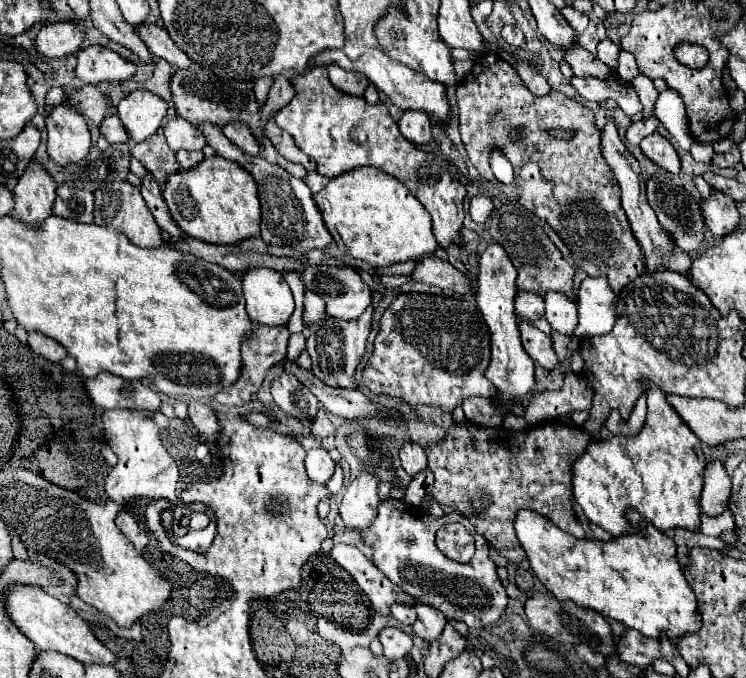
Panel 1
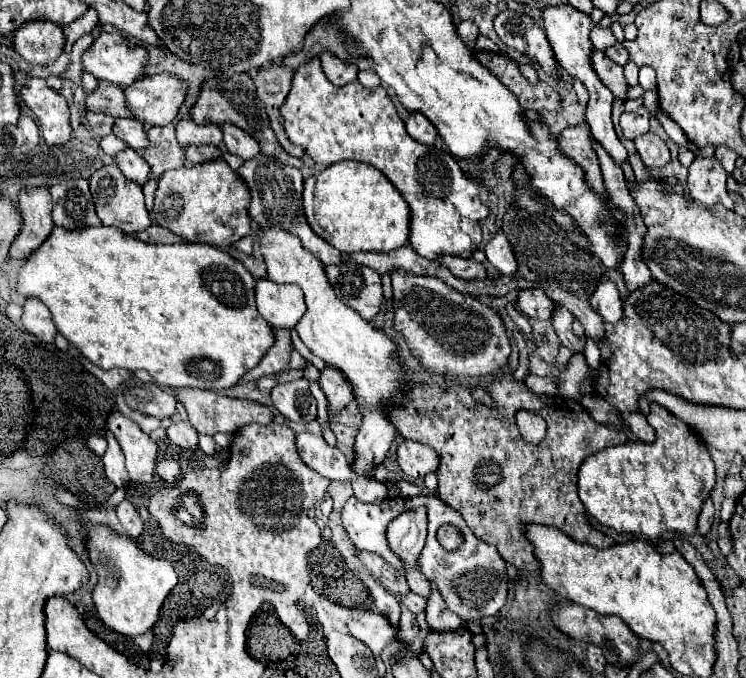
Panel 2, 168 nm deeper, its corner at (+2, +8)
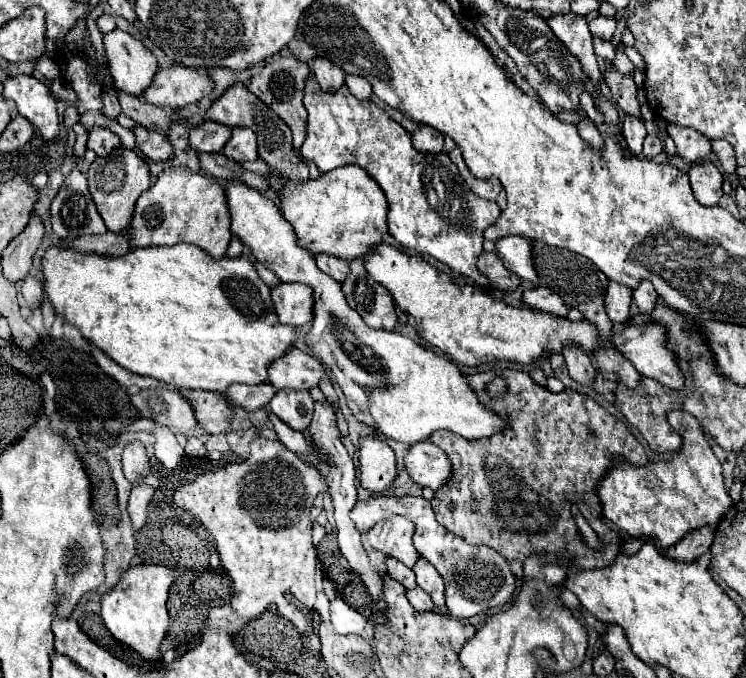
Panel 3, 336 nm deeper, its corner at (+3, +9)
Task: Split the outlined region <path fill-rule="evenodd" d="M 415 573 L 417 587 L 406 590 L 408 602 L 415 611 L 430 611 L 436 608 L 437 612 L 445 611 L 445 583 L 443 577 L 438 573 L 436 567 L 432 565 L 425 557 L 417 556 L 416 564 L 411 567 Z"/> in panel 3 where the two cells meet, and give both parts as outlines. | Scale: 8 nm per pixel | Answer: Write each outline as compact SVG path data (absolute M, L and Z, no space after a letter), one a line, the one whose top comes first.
M417 556L416 564L411 569L415 573L417 586L432 597L437 612L445 611L445 583L436 567L425 557Z
M419 586L406 590L406 596L415 611L430 611L435 608L432 597Z

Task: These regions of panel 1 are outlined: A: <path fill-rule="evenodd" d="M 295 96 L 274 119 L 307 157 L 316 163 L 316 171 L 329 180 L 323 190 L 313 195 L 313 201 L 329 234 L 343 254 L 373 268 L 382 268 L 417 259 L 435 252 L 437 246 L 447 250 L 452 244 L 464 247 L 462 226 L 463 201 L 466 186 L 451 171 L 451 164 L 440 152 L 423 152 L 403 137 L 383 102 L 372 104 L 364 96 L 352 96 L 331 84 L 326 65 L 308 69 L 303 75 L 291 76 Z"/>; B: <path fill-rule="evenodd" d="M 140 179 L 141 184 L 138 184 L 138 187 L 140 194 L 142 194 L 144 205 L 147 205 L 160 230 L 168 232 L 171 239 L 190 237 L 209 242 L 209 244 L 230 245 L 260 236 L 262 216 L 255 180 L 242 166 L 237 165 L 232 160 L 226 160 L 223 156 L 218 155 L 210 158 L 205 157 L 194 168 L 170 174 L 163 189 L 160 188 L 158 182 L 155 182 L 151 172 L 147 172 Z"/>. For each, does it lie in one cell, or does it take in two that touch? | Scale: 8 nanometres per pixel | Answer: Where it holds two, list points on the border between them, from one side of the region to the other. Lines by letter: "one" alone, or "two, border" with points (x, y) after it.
A: two, border (331, 179), (362, 165), (370, 165), (395, 177), (430, 215), (432, 233), (438, 245)
B: two, border (162, 189), (162, 200), (166, 204), (167, 213), (186, 236)

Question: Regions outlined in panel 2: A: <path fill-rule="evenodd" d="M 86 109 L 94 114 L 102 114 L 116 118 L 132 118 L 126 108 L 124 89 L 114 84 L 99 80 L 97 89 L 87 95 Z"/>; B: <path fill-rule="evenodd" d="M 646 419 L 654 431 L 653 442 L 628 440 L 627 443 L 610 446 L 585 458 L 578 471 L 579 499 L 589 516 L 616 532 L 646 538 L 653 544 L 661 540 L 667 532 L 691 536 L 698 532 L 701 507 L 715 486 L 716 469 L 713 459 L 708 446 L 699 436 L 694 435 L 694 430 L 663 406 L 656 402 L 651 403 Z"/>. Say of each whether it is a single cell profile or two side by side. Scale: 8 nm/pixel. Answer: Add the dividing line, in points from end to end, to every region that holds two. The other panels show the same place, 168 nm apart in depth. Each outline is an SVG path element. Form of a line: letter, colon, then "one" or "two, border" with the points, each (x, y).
A: one
B: one

